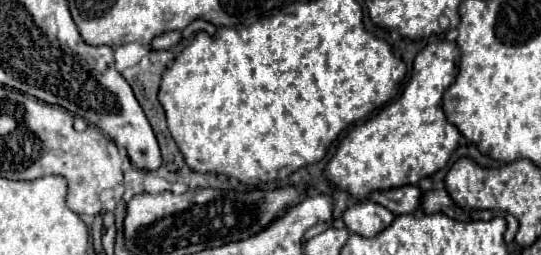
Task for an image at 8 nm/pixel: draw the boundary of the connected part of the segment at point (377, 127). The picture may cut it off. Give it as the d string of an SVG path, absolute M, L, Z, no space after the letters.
M441 40L427 44L413 62L413 74L403 94L381 108L375 116L349 130L327 164L325 176L351 196L367 198L377 190L417 184L421 178L441 170L461 138L461 132L447 122L441 108L443 92L455 78L459 56L461 52L457 42Z

